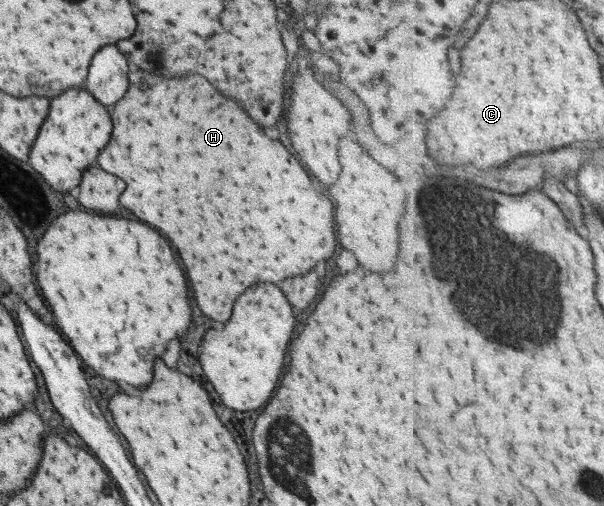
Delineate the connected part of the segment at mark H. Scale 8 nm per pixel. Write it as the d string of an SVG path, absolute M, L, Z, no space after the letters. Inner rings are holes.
M140 69L130 71L128 73L126 95L122 99L118 99L118 103L114 103L110 117L112 117L112 135L108 139L108 145L104 145L104 149L96 157L98 167L104 169L106 173L112 173L112 175L120 177L126 183L124 191L118 197L120 205L126 207L140 221L146 221L152 227L156 227L178 249L178 255L180 255L180 261L184 265L186 279L188 279L188 285L190 285L190 295L194 297L198 309L206 317L224 323L230 317L232 301L248 285L258 283L258 281L276 283L276 281L282 281L286 277L302 275L308 269L312 269L312 265L316 261L326 259L326 257L332 255L334 245L336 245L336 241L334 241L334 221L332 221L332 203L312 187L306 171L300 167L300 163L278 141L264 137L264 133L258 129L258 125L254 125L246 117L246 113L230 97L222 97L220 93L216 93L216 89L212 89L210 83L206 79L202 79L200 75L160 77L160 75L152 75L148 71L140 71ZM200 217L204 217L206 223L208 223L204 233L200 231Z

